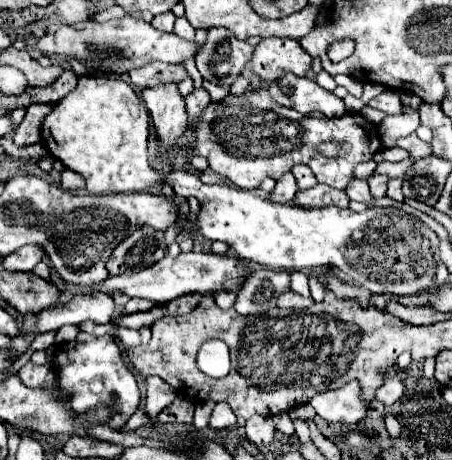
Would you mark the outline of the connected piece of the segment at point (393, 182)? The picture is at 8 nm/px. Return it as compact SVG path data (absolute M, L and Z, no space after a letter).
M390 179L388 182L388 197L395 201L404 201L402 185L403 185L402 180Z

